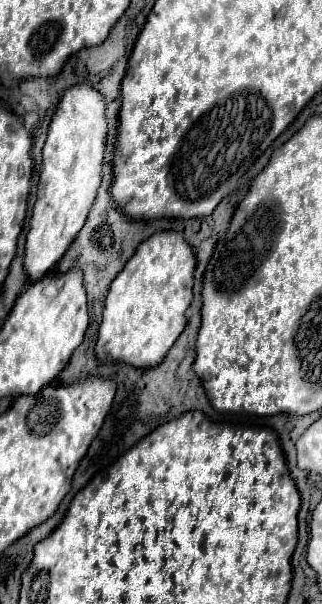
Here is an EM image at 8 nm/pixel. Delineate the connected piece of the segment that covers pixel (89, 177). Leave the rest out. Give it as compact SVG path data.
M74 85L68 91L64 91L58 109L50 121L48 139L44 143L44 163L38 183L38 199L32 209L30 217L30 231L26 235L26 251L24 251L24 271L30 281L42 279L54 265L64 257L66 247L74 241L78 231L82 229L88 211L92 207L92 201L96 197L96 191L100 187L100 175L102 175L102 159L104 159L104 141L106 141L106 103L100 93L96 93L92 87L86 85Z

